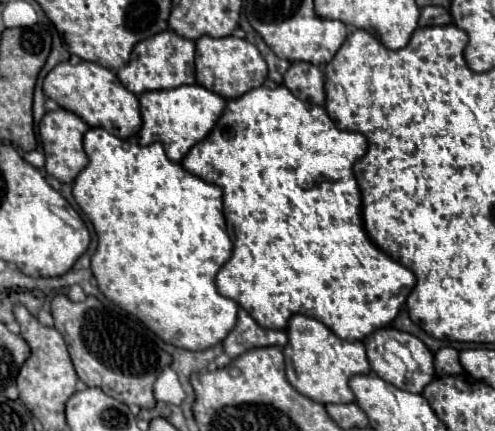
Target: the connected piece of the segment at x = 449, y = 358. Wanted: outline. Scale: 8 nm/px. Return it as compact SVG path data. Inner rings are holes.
M442 347L434 355L434 369L436 369L436 377L464 373L464 369L462 369L462 365L458 361L458 351L454 347Z

